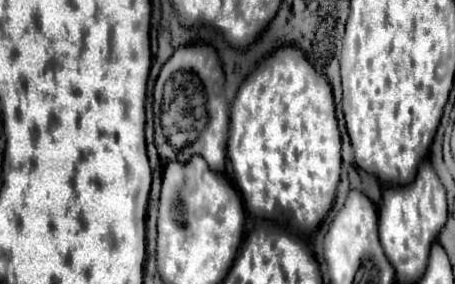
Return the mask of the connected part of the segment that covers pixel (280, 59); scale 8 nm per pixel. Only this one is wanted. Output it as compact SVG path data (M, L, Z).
M277 49L241 83L231 105L227 157L231 161L239 193L247 203L245 209L251 215L273 211L273 205L279 205L281 209L291 211L295 221L307 231L315 231L331 211L341 173L341 137L337 129L333 93L329 81L313 69L299 49Z

